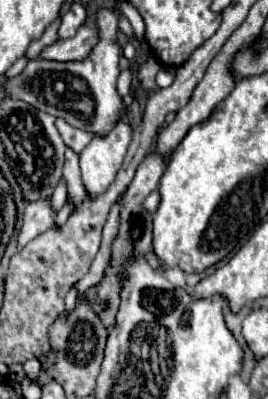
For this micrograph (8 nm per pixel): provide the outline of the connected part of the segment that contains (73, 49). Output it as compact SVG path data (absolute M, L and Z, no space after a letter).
M81 27L73 37L59 39L57 43L45 47L41 51L41 59L51 61L83 61L89 57L91 49L99 41L99 29L97 27Z

